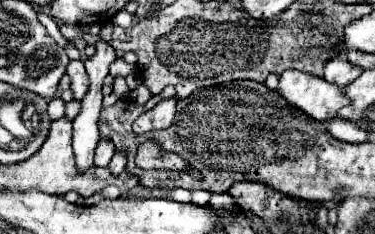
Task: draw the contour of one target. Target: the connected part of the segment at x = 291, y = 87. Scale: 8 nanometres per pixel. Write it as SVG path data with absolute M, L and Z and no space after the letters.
M284 71L278 93L316 121L334 119L338 111L350 103L342 87L330 85L326 79L304 71Z

